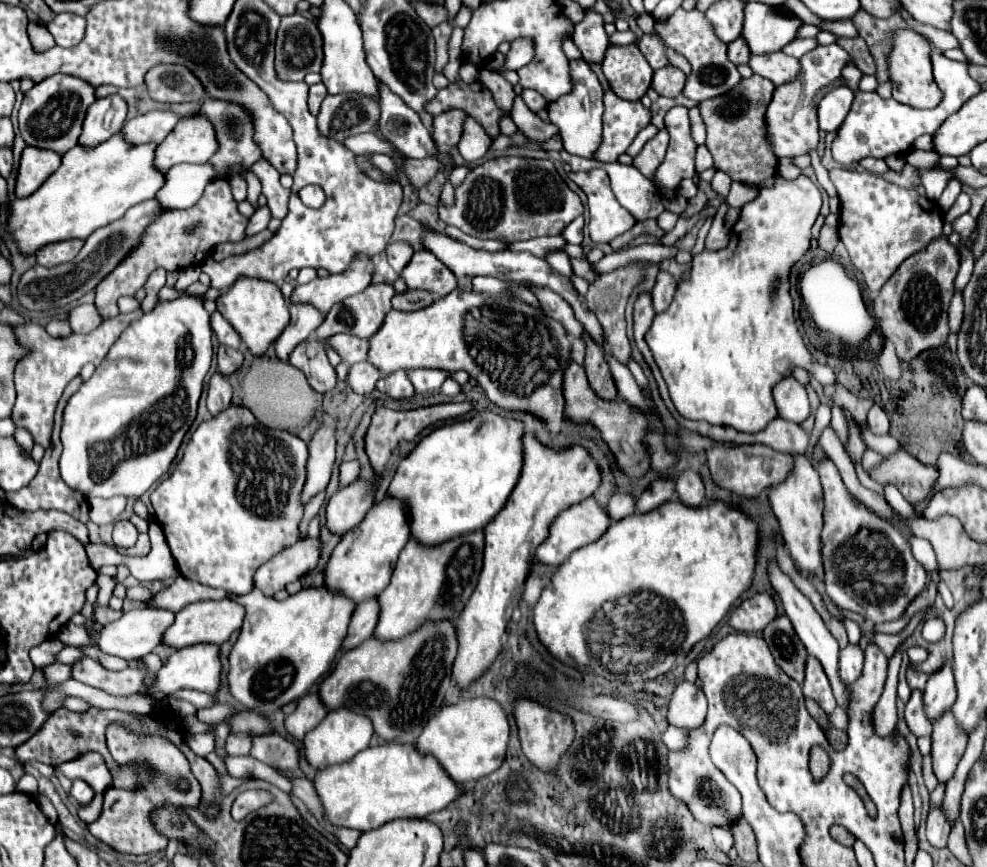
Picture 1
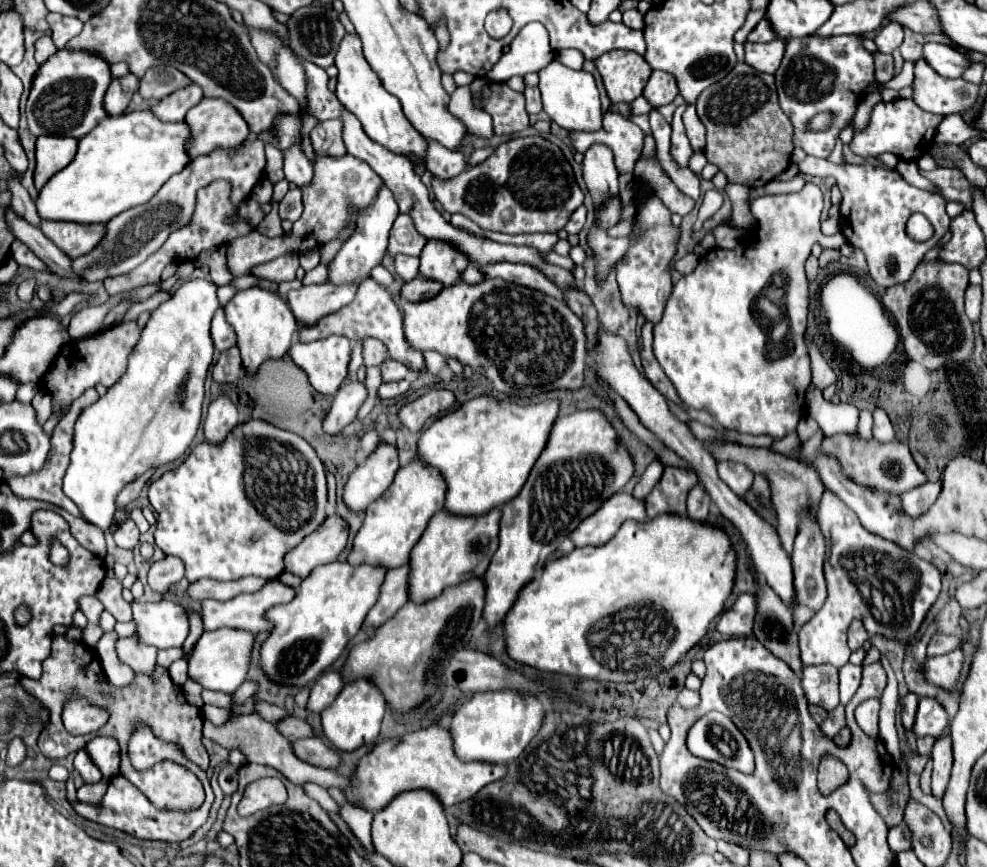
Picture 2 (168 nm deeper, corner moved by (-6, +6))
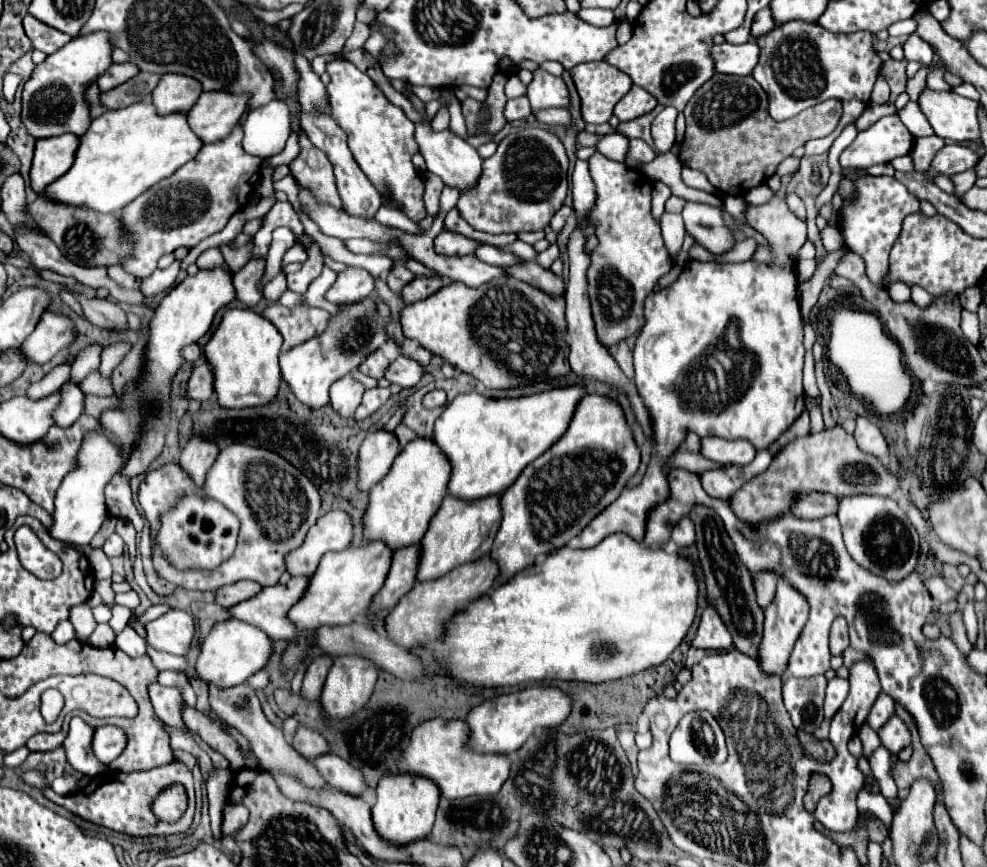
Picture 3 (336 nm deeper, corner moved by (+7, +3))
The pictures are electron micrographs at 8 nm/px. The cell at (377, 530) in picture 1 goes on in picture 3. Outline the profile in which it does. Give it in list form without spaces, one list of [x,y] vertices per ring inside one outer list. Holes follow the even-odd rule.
[[[415,437],[405,445],[405,449],[397,455],[393,461],[389,473],[369,491],[369,507],[365,511],[365,535],[369,541],[379,539],[391,549],[401,549],[413,543],[419,543],[423,539],[423,533],[427,531],[427,525],[431,517],[437,513],[441,501],[447,495],[447,477],[451,475],[451,465],[447,465],[447,457],[443,457],[443,451],[435,445],[435,441],[425,437]]]

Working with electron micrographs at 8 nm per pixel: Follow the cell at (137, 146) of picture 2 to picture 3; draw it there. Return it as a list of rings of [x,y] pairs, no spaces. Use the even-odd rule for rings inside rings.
[[[145,101],[121,111],[105,111],[91,121],[89,131],[81,137],[73,167],[43,195],[69,205],[89,205],[101,213],[117,213],[151,185],[191,161],[201,147],[203,143],[187,125],[187,113],[159,115],[155,105]]]

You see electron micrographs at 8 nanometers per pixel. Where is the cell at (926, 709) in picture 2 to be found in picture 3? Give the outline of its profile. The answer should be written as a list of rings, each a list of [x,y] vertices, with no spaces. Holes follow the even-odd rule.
[[[893,715],[879,731],[877,731],[879,739],[881,739],[881,745],[885,749],[889,749],[889,753],[899,753],[901,749],[909,747],[911,745],[911,735],[909,735],[909,729],[907,725],[897,717]]]

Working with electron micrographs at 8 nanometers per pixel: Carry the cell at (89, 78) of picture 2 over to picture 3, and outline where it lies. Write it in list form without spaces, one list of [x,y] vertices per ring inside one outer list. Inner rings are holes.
[[[107,33],[79,35],[63,49],[49,55],[33,71],[33,77],[23,87],[21,121],[33,137],[55,137],[63,133],[83,135],[89,129],[91,117],[85,103],[85,89],[105,73],[111,61],[113,45]]]

